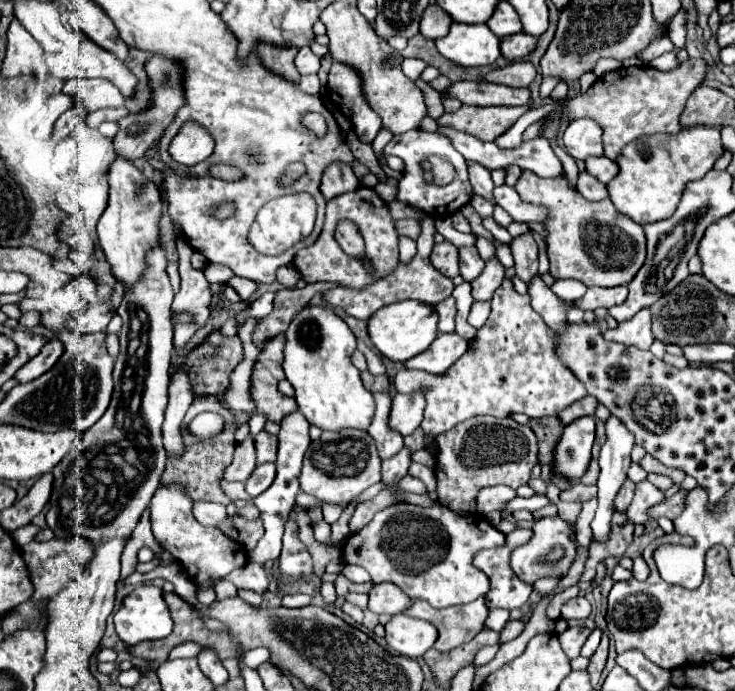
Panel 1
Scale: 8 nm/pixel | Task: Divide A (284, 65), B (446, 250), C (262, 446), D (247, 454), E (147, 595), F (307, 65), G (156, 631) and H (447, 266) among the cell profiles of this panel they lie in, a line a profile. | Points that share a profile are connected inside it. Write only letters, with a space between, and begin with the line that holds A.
A
B H
C
D
E G
F

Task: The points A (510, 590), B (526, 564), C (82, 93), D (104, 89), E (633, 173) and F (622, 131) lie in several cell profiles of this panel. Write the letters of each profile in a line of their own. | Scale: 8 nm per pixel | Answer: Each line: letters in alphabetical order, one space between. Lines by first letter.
A
B
C D
E
F

